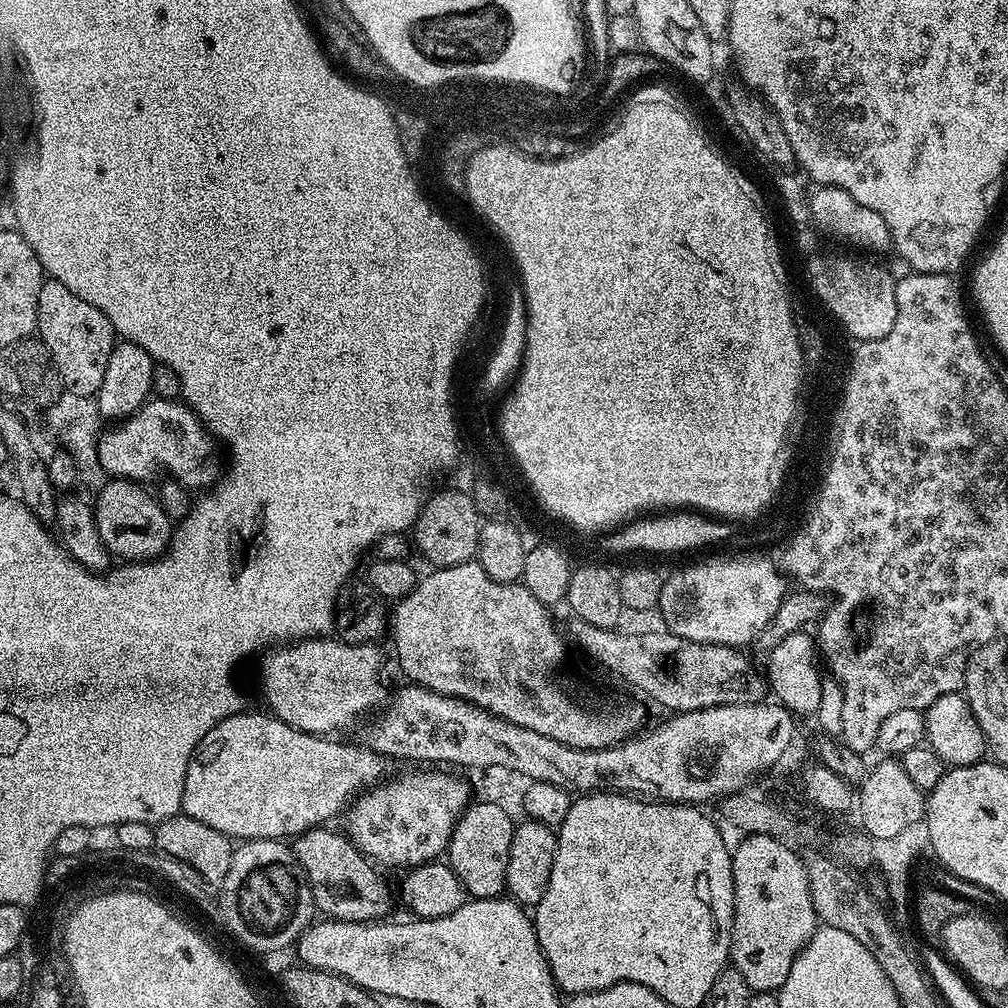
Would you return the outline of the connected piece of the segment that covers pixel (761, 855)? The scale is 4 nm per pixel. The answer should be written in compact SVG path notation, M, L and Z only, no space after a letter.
M769 836L743 837L740 845L732 852L732 877L734 878L734 898L736 913L732 919L731 967L746 978L752 992L776 992L786 982L790 966L794 966L796 956L810 942L818 927L814 902L811 898L808 869L803 859L792 853L793 849L780 840Z

